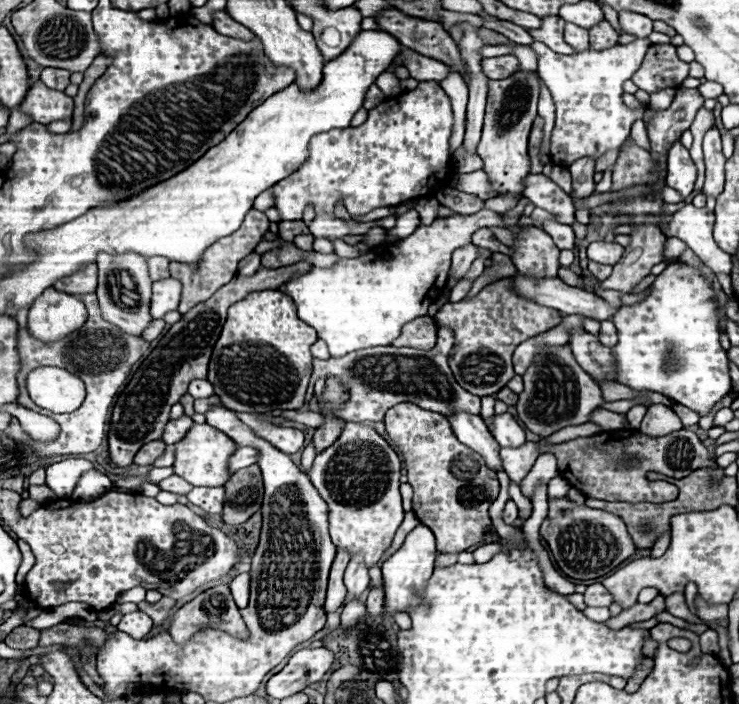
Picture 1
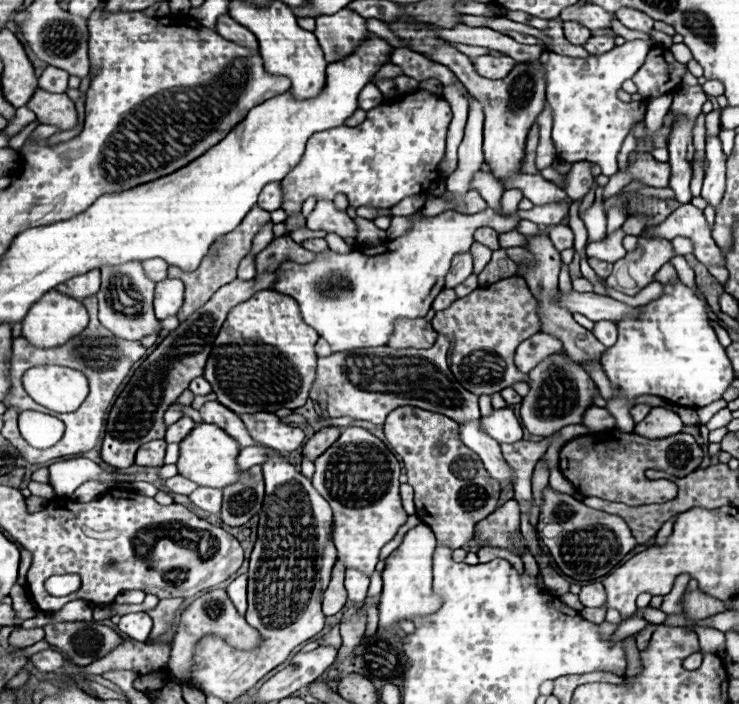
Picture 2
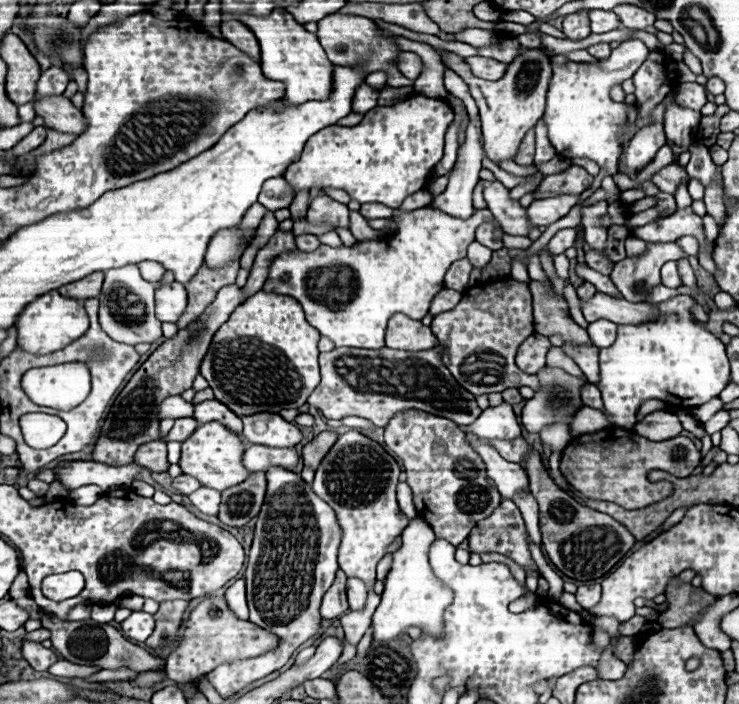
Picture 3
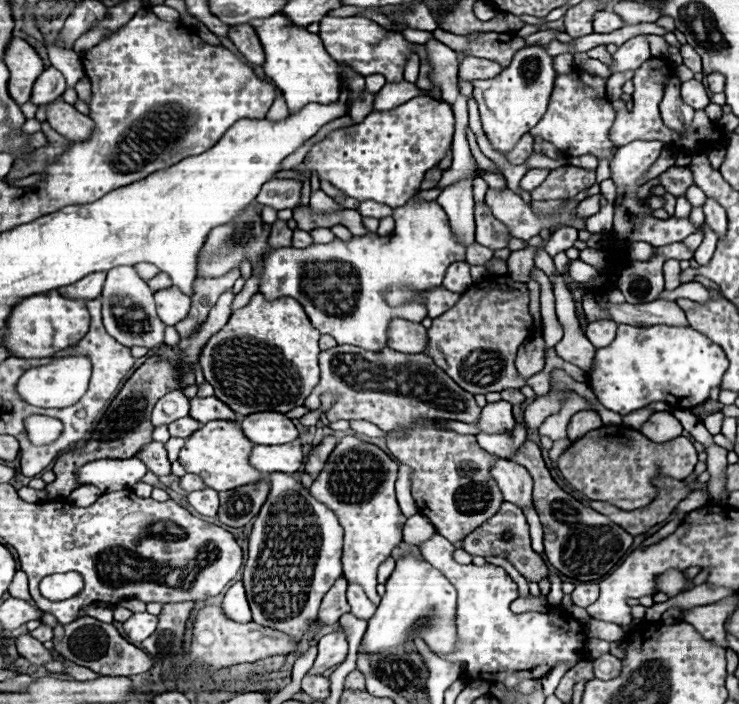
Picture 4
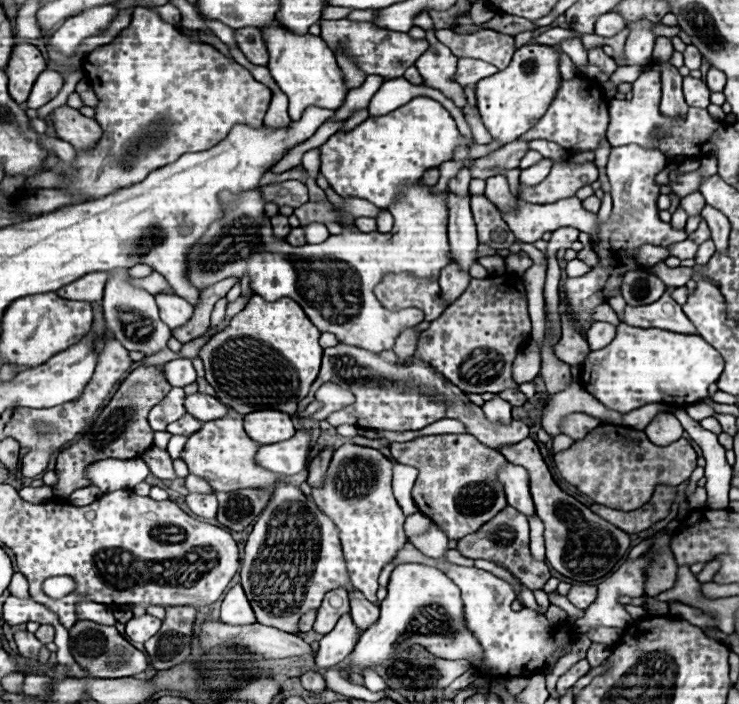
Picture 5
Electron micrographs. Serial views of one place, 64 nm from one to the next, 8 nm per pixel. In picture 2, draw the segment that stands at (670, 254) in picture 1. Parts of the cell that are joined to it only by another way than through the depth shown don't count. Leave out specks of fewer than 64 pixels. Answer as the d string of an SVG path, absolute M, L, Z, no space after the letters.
M678 236L678 238L672 240L672 244L674 244L674 250L676 250L680 256L686 256L686 254L692 254L692 252L694 252L694 244L692 244L688 238Z

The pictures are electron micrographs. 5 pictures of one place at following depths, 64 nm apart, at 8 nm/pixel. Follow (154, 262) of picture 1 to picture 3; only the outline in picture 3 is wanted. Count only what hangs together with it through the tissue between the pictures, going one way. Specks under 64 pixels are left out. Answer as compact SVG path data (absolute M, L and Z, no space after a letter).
M142 262L142 264L138 264L138 268L142 272L142 278L150 280L150 282L158 282L164 274L164 268L160 264L154 264L154 262Z

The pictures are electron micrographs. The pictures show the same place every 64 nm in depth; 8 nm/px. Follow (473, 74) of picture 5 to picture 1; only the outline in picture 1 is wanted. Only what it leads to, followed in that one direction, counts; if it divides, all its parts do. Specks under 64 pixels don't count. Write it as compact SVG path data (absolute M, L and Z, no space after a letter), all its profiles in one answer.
M510 54L498 58L482 58L482 72L490 80L504 80L514 70L518 70L518 60Z

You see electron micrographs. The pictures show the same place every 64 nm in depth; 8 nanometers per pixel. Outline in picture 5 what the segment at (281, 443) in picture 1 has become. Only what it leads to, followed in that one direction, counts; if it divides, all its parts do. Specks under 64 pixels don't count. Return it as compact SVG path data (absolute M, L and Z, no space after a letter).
M258 410L244 416L246 434L258 444L276 444L294 436L294 424L290 414L276 410Z

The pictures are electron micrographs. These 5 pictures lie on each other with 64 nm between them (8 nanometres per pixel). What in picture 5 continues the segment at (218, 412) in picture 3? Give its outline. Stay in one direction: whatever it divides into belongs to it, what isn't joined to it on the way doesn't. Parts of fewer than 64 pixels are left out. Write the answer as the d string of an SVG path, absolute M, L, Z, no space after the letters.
M202 392L186 394L184 396L184 408L186 408L188 414L196 416L202 422L224 416L228 412L228 408L224 404L220 404L214 396L208 396L208 394L202 394Z

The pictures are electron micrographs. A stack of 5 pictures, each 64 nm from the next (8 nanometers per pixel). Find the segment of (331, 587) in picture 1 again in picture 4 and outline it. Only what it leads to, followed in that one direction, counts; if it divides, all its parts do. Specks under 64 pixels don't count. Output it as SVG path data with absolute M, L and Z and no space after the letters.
M340 578L334 584L334 588L330 588L330 592L326 592L322 606L320 606L320 612L318 612L318 618L316 618L316 622L320 626L338 624L340 616L350 612L350 606L346 602L346 586L348 586L348 582L344 578Z

